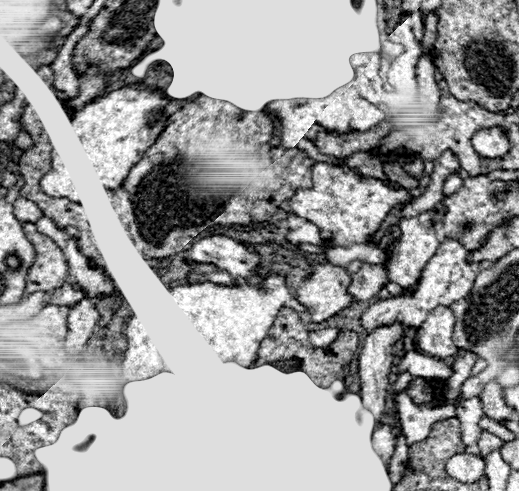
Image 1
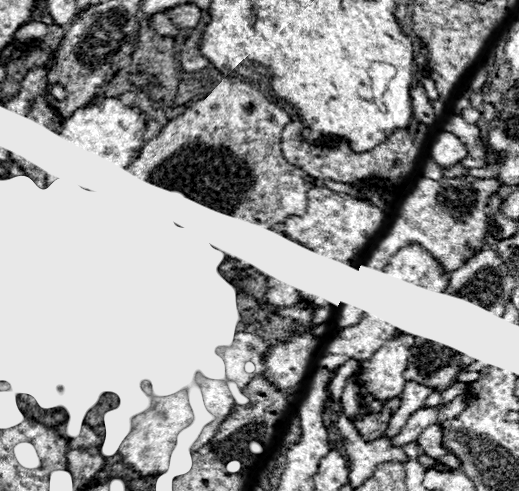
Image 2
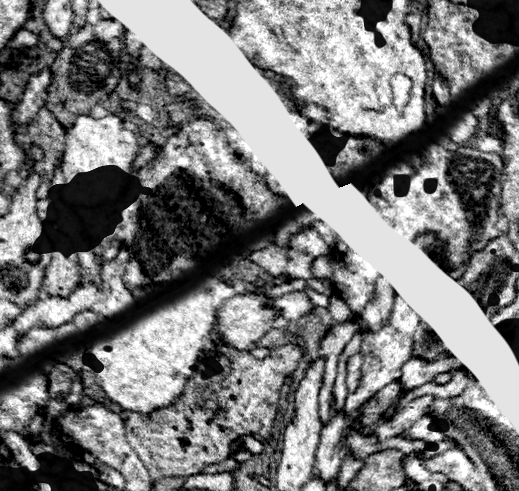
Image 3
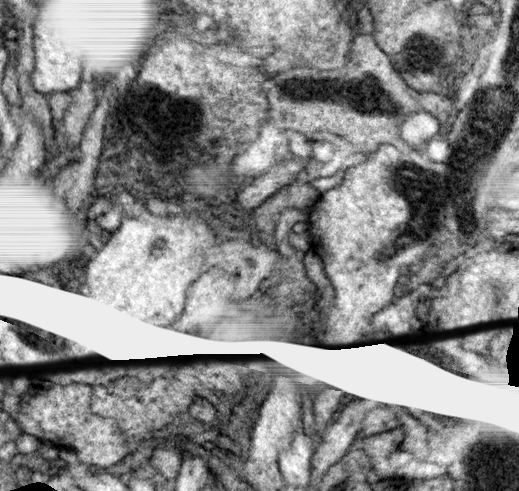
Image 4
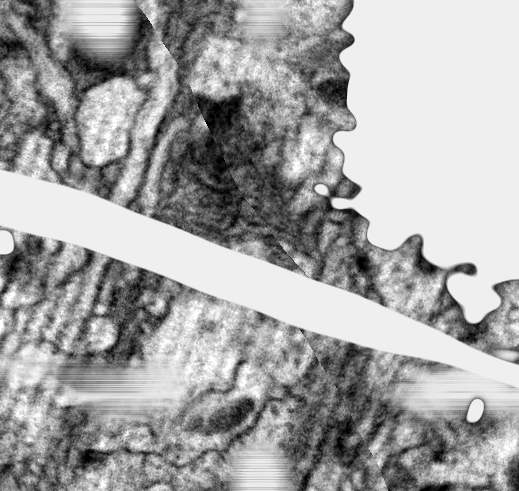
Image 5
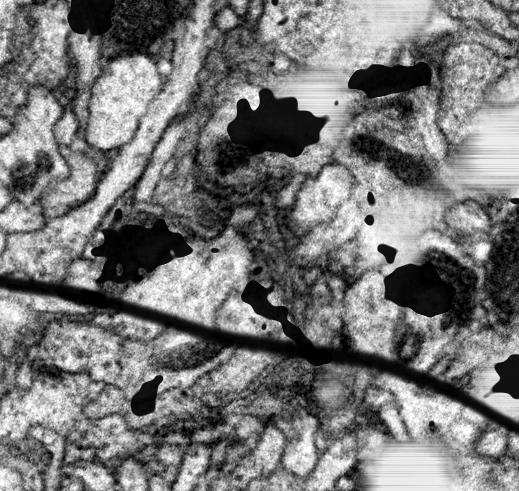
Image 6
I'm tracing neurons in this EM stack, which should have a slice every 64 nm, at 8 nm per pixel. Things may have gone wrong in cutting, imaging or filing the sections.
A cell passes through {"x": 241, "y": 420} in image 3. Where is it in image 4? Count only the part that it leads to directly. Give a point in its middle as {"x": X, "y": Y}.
{"x": 138, "y": 411}

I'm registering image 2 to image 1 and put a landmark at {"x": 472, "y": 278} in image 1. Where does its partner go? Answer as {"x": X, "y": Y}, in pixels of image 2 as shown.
{"x": 447, "y": 278}

